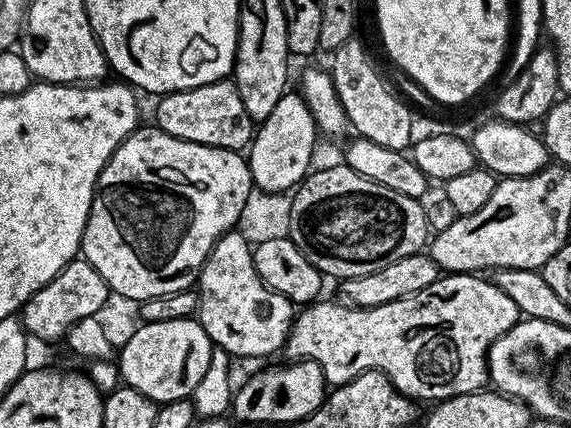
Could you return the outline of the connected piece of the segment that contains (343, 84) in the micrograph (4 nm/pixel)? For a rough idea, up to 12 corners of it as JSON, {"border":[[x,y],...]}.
{"border":[[353,37],[328,64],[346,122],[387,149],[415,116]]}

